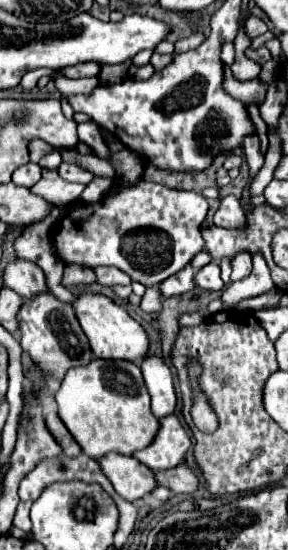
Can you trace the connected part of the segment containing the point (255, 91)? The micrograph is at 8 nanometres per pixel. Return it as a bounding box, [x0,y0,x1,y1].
[223,64,267,104]

